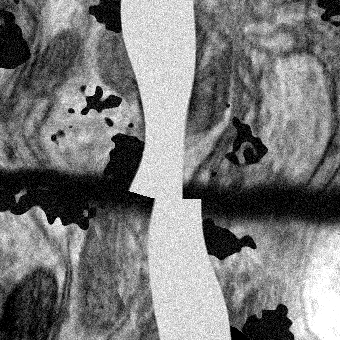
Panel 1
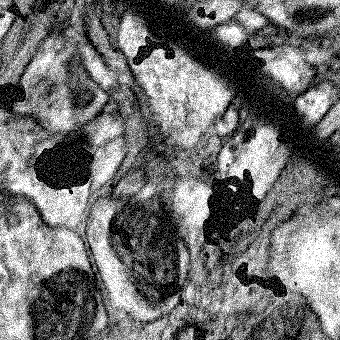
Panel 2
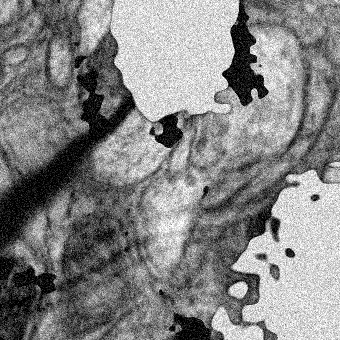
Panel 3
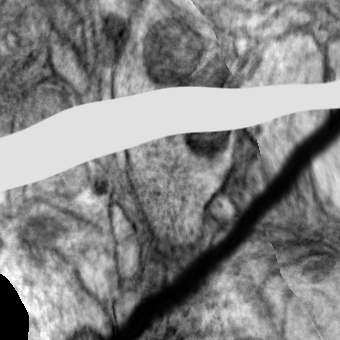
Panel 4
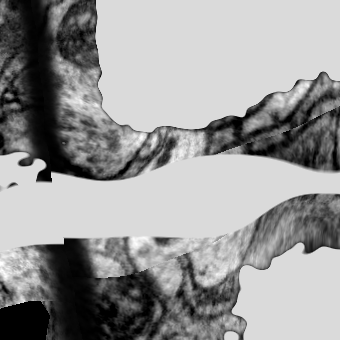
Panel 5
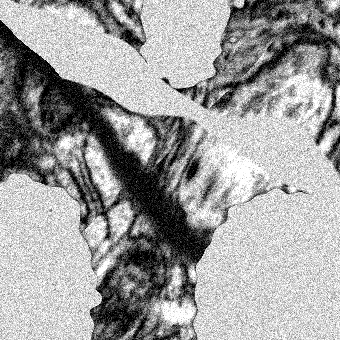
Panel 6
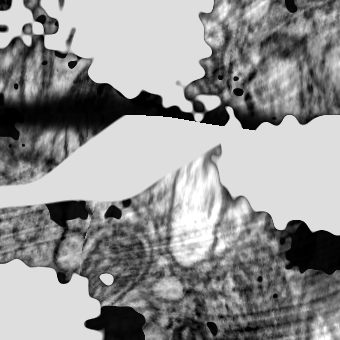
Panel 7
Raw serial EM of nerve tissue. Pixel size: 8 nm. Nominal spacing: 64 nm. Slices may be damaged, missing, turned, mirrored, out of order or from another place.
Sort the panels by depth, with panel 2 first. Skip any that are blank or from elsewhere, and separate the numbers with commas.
2, 5, 4, 1, 3, 7, 6

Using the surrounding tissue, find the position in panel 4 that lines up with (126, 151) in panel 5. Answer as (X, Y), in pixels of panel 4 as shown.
(194, 203)

